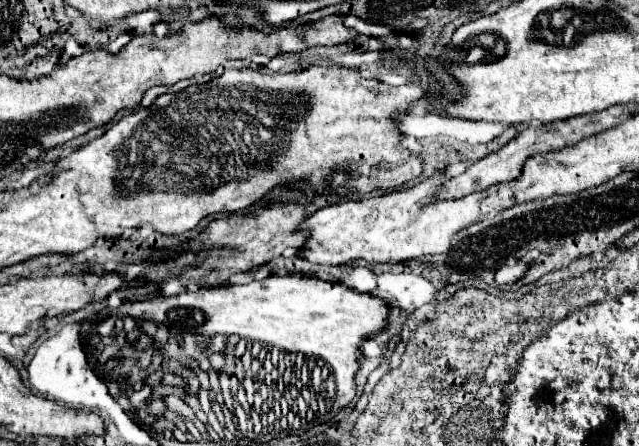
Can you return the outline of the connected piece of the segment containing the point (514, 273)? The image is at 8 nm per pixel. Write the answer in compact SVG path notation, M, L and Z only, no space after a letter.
M524 261L514 263L514 265L506 265L500 271L496 271L496 283L500 283L500 285L516 283L526 275L526 271L528 271L528 265Z

